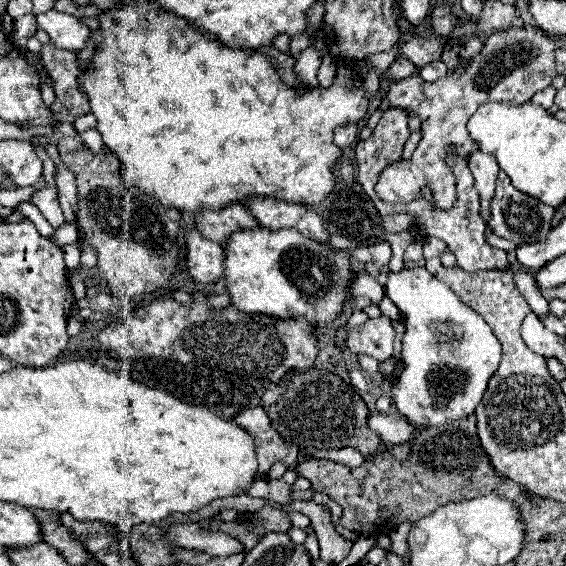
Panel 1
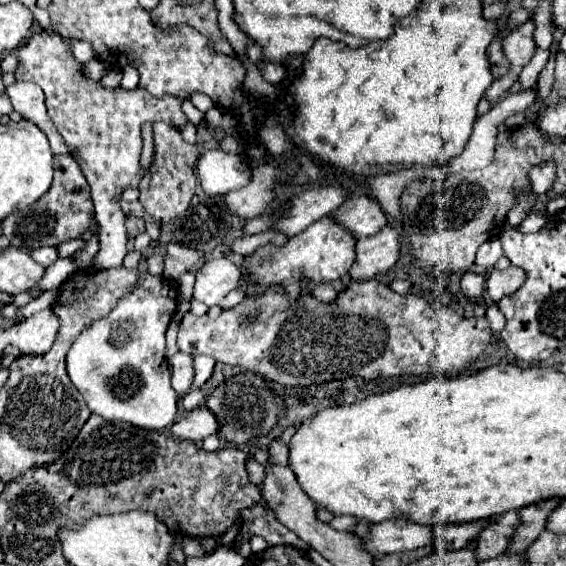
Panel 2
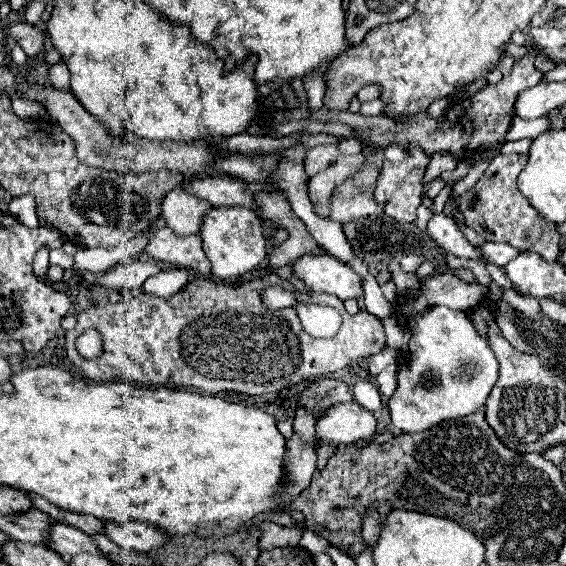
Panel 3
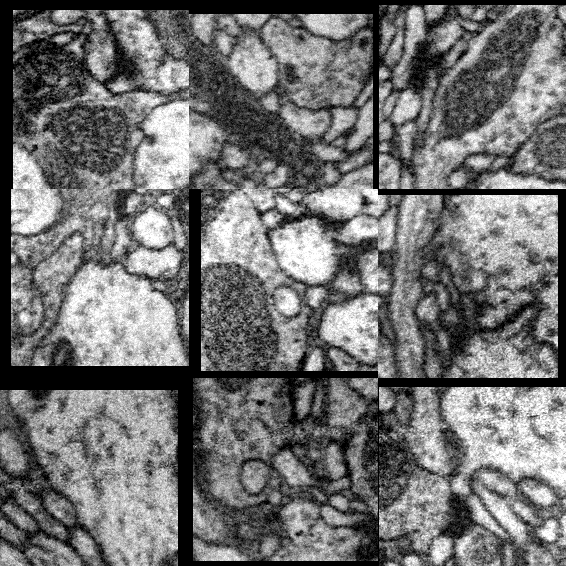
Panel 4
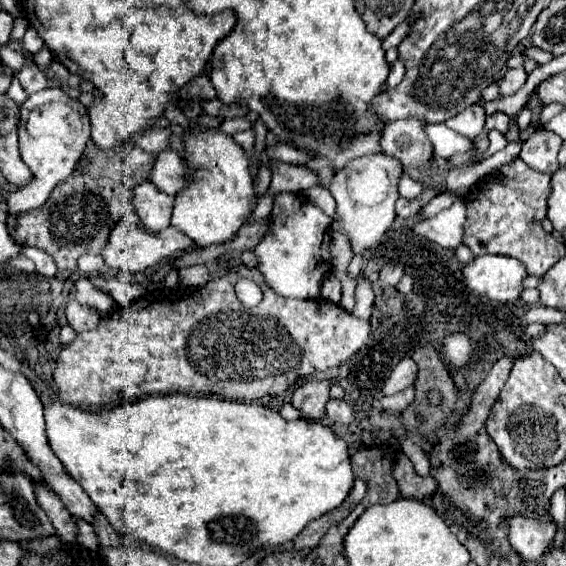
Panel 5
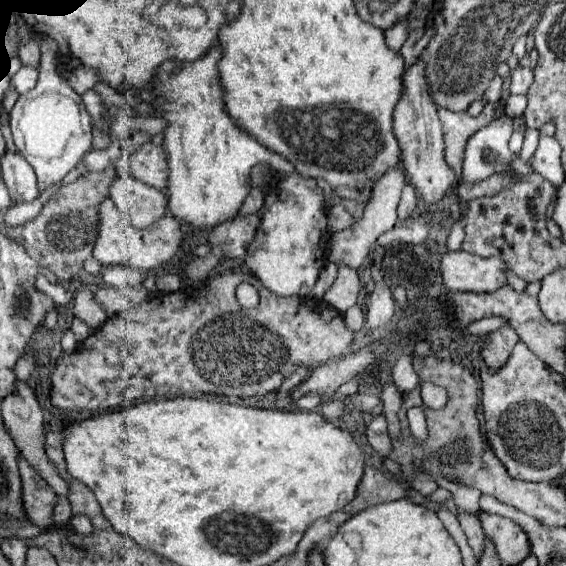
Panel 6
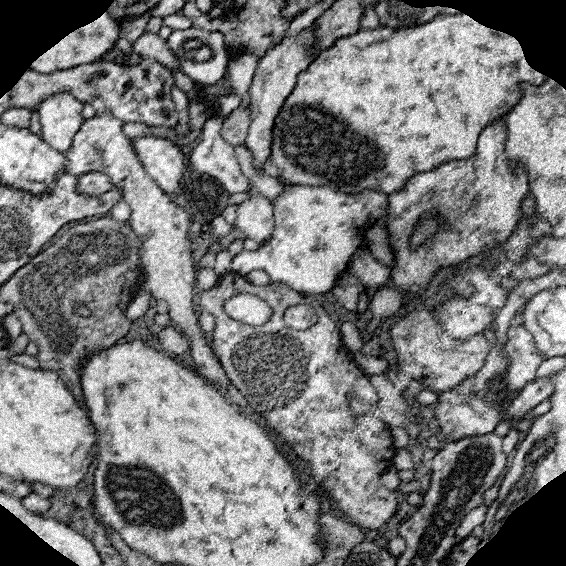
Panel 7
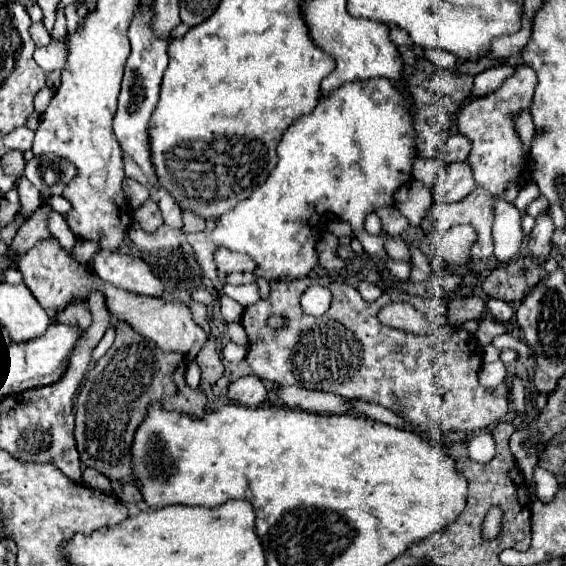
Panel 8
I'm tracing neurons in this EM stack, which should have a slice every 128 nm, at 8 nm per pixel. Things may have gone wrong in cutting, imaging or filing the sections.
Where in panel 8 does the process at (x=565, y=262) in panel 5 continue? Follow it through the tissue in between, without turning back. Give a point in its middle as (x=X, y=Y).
(x=12, y=304)

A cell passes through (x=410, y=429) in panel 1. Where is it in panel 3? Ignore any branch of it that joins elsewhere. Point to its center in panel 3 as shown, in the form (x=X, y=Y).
(x=344, y=424)

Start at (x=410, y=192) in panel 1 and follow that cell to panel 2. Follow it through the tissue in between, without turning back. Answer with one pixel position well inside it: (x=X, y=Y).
(x=104, y=126)

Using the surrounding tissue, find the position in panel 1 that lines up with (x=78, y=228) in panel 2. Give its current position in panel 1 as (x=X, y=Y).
(x=487, y=228)

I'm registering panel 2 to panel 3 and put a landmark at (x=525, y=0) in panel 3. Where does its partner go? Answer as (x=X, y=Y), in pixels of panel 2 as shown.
(x=40, y=0)

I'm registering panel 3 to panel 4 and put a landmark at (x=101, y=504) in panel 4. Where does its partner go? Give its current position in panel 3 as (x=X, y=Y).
(x=98, y=481)

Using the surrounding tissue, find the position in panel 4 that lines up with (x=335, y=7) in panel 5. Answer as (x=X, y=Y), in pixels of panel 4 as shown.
(x=540, y=199)

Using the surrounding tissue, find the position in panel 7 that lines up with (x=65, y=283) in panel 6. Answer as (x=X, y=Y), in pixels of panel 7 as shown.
(x=447, y=425)

